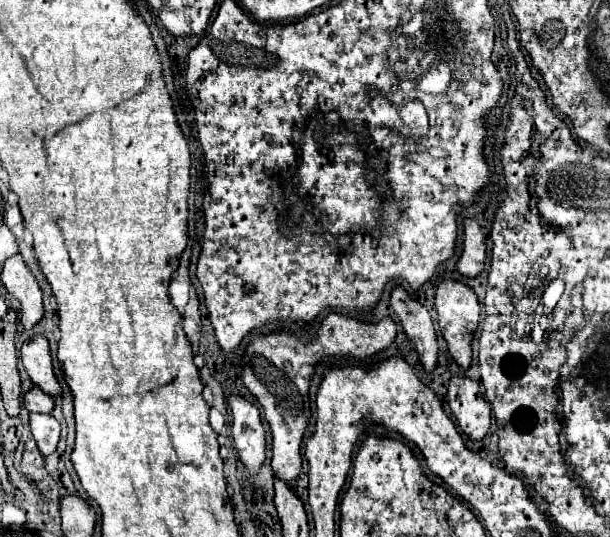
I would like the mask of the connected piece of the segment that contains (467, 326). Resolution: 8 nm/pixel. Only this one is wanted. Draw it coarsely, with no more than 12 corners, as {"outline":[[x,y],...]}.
{"outline":[[445,280],[435,308],[451,358],[471,364],[481,306],[463,282]]}

